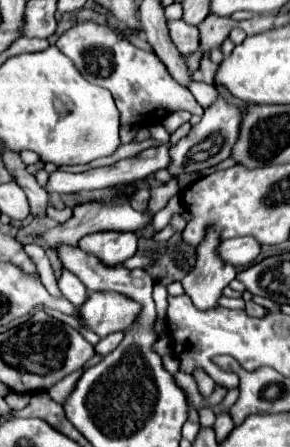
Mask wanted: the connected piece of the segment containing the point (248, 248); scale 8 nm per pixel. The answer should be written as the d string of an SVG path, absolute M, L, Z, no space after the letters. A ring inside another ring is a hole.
M252 236L230 238L218 244L218 256L226 260L226 264L234 264L234 268L246 268L256 260L260 252L260 244Z

